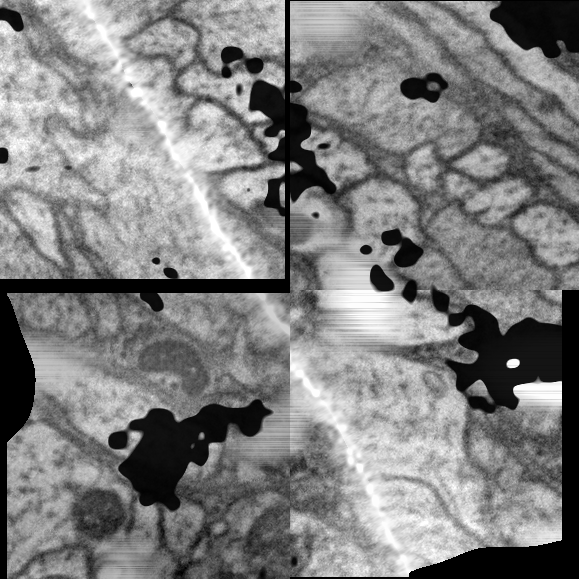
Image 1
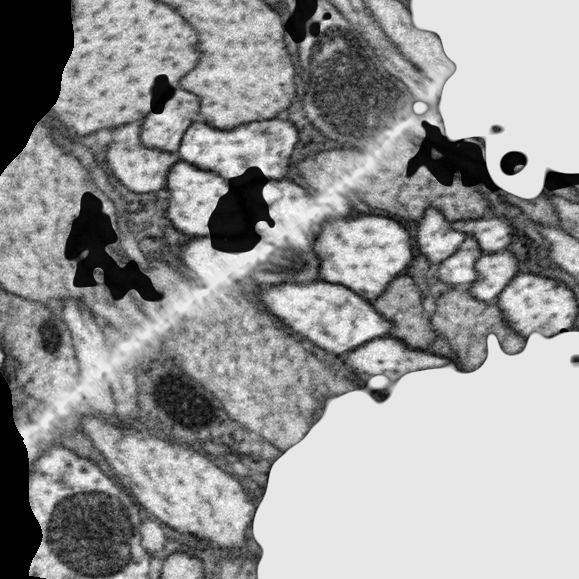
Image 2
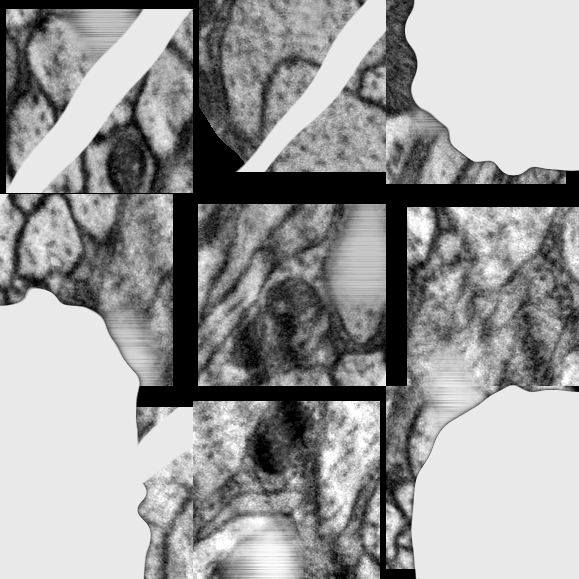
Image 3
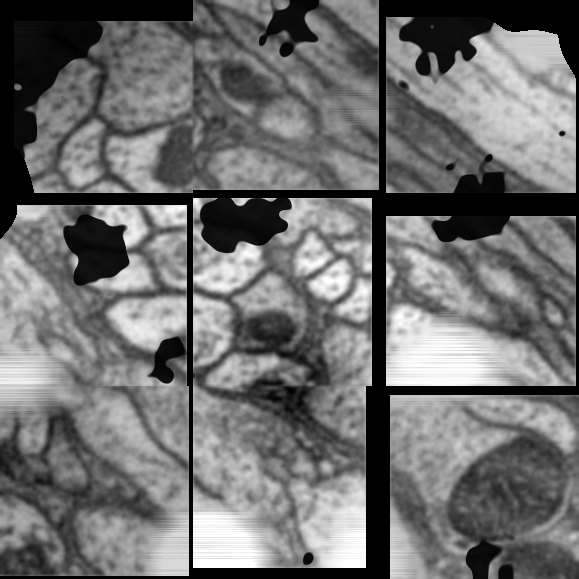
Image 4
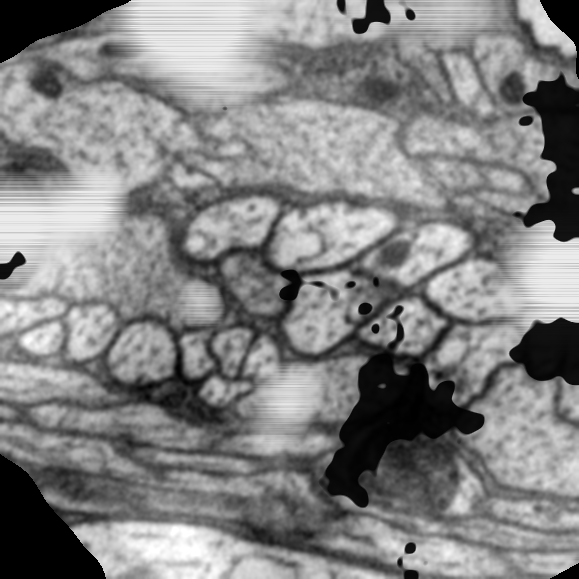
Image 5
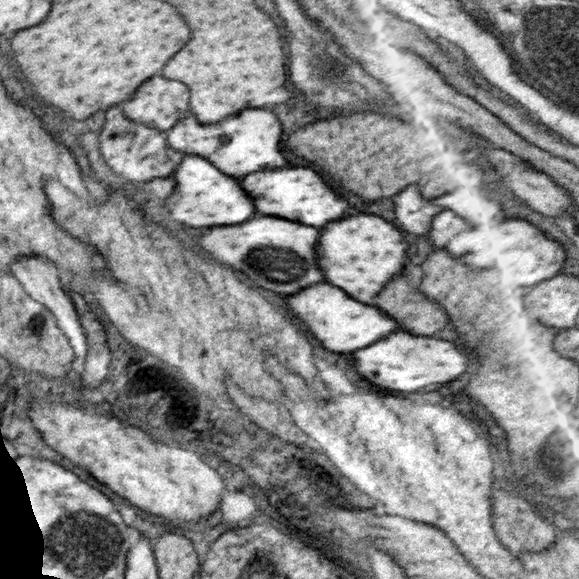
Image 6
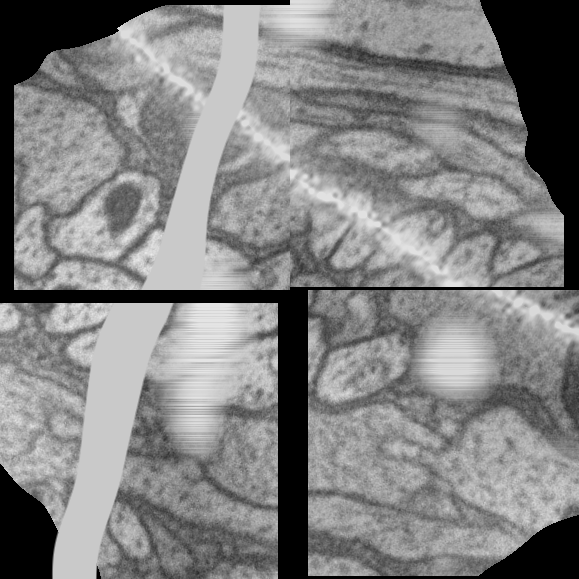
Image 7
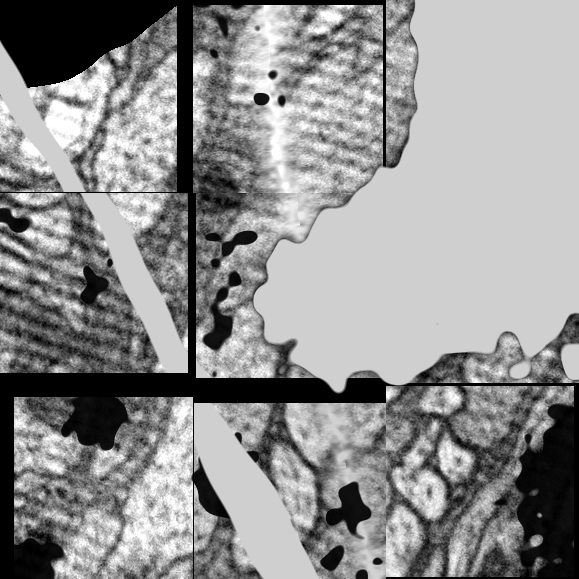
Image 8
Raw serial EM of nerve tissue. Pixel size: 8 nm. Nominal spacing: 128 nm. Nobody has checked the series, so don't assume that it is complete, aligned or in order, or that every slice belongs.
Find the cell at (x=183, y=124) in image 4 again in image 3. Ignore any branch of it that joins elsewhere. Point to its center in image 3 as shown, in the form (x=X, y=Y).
(x=364, y=379)

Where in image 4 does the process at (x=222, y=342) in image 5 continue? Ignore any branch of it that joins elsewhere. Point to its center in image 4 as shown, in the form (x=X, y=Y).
(x=336, y=281)

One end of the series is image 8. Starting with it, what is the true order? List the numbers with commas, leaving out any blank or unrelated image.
8, 1, 6, 3, 2, 5, 7, 4

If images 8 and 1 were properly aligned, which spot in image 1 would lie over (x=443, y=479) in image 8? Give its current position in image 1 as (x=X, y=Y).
(x=512, y=168)

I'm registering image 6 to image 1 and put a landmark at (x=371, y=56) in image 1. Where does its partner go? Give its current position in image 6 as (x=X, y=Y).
(x=365, y=93)

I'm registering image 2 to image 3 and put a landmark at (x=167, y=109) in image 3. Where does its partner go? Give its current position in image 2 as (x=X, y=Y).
(x=342, y=317)

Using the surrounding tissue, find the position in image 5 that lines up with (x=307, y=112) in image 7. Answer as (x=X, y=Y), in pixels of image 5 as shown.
(x=274, y=463)

